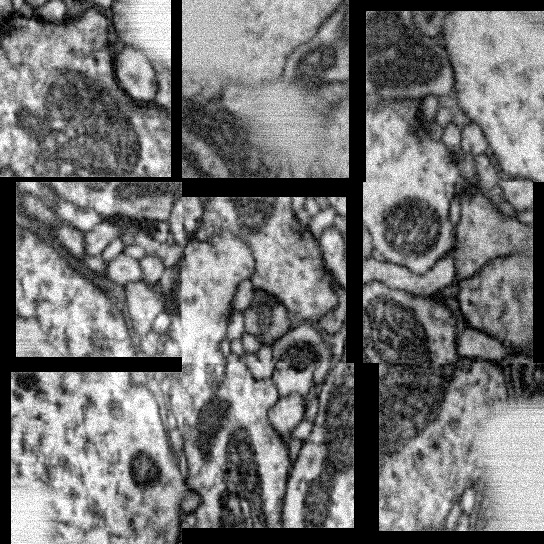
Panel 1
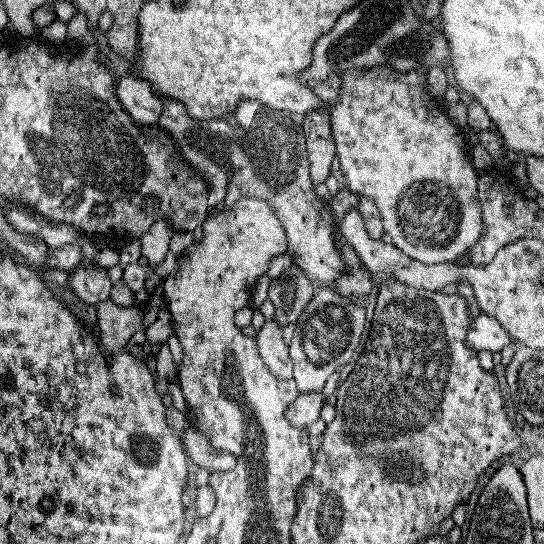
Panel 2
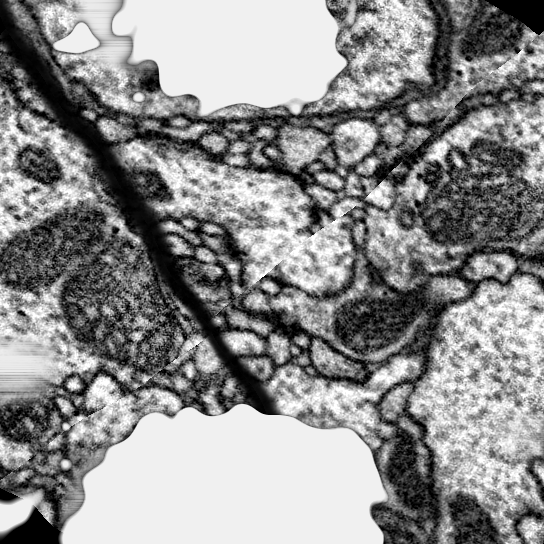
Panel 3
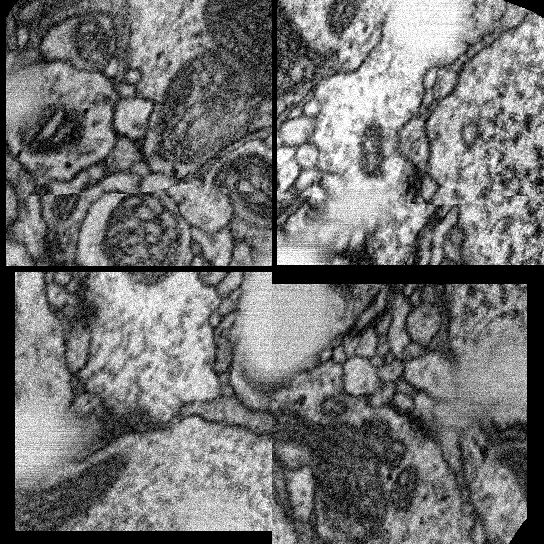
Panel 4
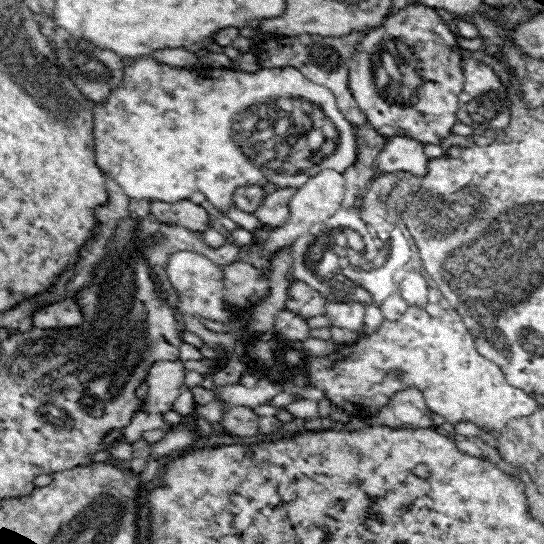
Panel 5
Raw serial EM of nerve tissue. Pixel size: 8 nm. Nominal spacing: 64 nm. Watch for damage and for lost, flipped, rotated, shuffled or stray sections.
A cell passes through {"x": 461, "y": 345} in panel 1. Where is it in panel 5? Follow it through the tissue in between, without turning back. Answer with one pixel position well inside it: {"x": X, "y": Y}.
{"x": 402, "y": 153}

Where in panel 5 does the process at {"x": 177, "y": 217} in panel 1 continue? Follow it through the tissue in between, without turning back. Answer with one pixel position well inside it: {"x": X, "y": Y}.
{"x": 166, "y": 379}

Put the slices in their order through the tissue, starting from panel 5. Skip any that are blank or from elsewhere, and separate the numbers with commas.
5, 4, 3, 2, 1

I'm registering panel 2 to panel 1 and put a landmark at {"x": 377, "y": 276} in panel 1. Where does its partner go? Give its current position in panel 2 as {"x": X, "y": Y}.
{"x": 397, "y": 263}

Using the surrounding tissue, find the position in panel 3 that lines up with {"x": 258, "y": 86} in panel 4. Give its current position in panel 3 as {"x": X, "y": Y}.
{"x": 103, "y": 252}

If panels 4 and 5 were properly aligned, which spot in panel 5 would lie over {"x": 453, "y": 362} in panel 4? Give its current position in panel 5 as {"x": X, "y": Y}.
{"x": 205, "y": 449}

